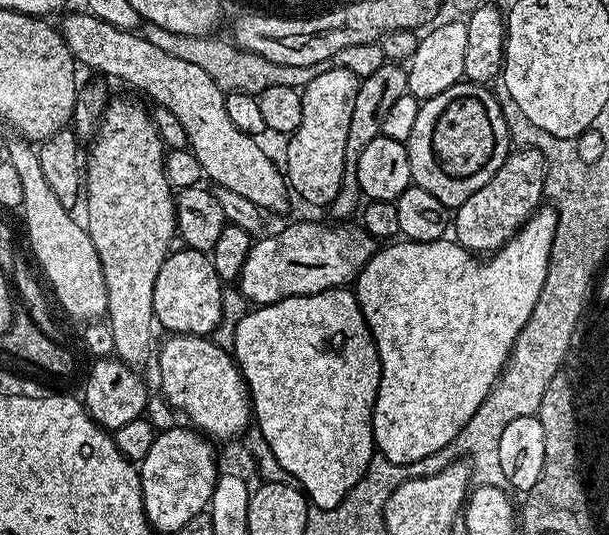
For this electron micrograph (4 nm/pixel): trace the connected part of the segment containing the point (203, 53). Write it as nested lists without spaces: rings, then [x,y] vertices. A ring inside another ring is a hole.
[[[145,23],[143,34],[151,45],[163,49],[163,53],[171,53],[171,57],[180,57],[182,61],[188,61],[190,65],[199,65],[219,85],[222,91],[245,91],[248,95],[257,95],[263,89],[271,89],[271,85],[290,86],[295,89],[303,89],[315,77],[327,73],[333,66],[332,60],[319,61],[318,64],[309,66],[275,65],[263,57],[259,57],[250,51],[243,51],[232,42],[217,39],[207,35],[184,35],[183,33],[171,33],[171,29],[159,29],[159,25]]]

